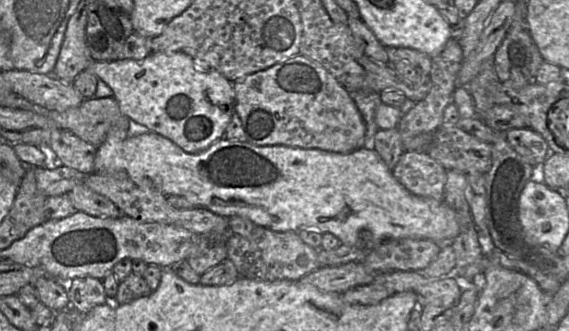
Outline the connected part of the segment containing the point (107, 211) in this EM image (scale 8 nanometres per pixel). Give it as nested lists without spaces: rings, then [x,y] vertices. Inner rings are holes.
[[[77,185],[67,193],[77,211],[96,217],[117,218],[124,215],[108,198],[85,185]]]

